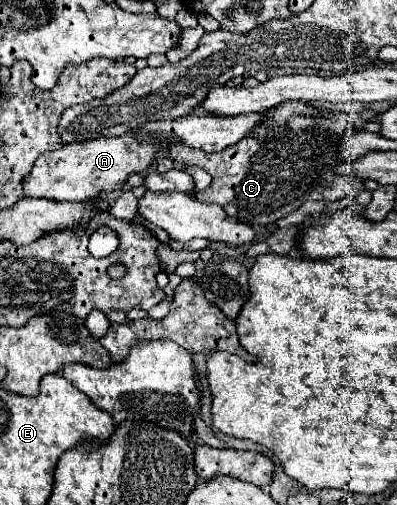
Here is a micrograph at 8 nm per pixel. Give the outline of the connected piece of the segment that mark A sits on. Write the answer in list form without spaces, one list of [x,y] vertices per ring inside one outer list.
[[[101,137],[83,143],[69,143],[57,151],[39,155],[31,173],[23,179],[23,195],[51,201],[87,201],[105,191],[121,189],[129,173],[147,171],[159,153],[159,143],[133,143],[125,137]]]

